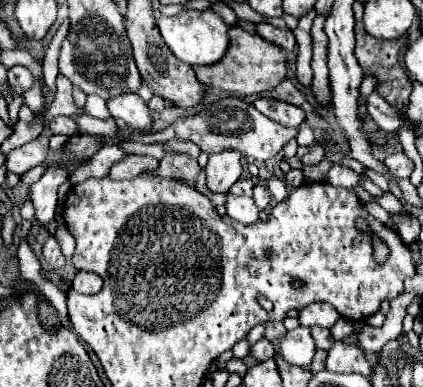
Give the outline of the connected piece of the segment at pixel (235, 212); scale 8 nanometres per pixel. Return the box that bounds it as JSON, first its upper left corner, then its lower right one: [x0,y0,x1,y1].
[226,192,258,224]

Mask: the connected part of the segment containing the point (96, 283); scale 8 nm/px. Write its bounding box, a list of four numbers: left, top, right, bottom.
[72,270,102,294]

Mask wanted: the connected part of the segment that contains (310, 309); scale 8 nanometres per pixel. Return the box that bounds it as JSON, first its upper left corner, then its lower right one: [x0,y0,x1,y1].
[298,302,340,328]

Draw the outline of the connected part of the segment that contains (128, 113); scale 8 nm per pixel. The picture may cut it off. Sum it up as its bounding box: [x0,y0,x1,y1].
[106,92,152,130]

